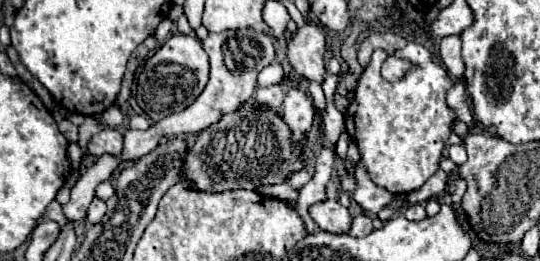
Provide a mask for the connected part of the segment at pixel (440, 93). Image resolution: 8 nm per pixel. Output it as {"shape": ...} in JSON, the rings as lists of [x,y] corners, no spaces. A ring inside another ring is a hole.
{"shape":[[[409,42],[403,50],[395,50],[395,56],[417,60],[417,68],[413,68],[407,76],[403,76],[397,82],[387,82],[381,78],[381,64],[385,62],[387,54],[385,50],[375,50],[369,66],[361,74],[361,80],[355,90],[355,98],[349,104],[349,110],[345,112],[345,128],[351,140],[357,144],[363,166],[369,172],[371,180],[393,194],[407,194],[421,188],[439,170],[441,150],[445,148],[453,132],[453,122],[457,120],[457,114],[445,102],[445,94],[453,86],[453,80],[447,68],[443,64],[437,64],[425,46],[417,42]]]}

